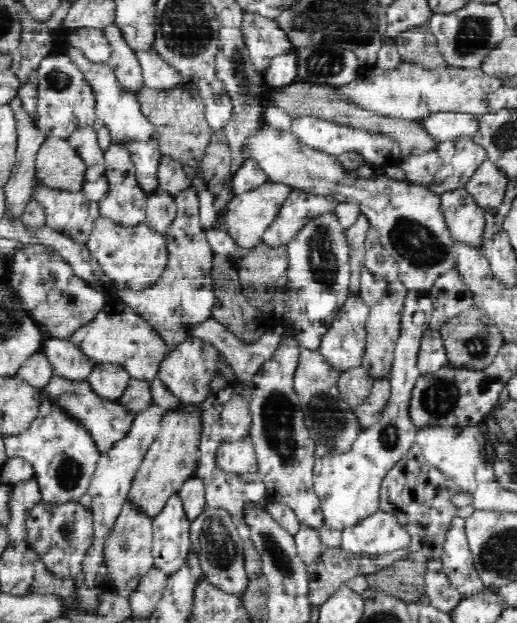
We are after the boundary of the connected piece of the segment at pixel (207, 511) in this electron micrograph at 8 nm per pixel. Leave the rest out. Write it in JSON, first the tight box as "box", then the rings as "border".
{"box":[190,505,249,596],"border":[[[206,505],[195,519],[190,520],[190,541],[200,562],[203,579],[222,592],[244,596],[249,582],[245,576],[244,556],[239,523],[229,509],[221,506]]]}

